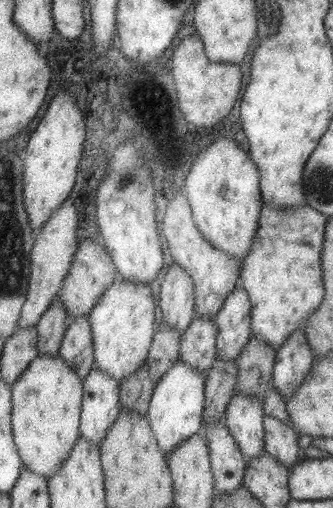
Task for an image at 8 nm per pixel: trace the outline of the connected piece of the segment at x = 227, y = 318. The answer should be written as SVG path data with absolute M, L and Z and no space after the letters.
M239 285L235 286L214 314L213 321L216 326L217 356L234 361L252 334L250 303L246 290Z

